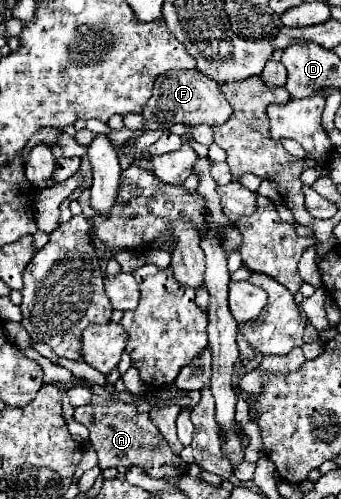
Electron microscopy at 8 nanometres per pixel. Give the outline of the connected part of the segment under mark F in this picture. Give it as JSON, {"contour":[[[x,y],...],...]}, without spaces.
{"contour":[[[167,70],[167,74],[161,74],[157,78],[153,96],[143,108],[143,118],[147,130],[159,130],[175,122],[193,126],[197,124],[217,126],[227,122],[227,118],[231,118],[231,112],[233,112],[231,104],[221,94],[219,86],[215,86],[215,82],[211,82],[207,76],[199,74],[197,70]]]}

